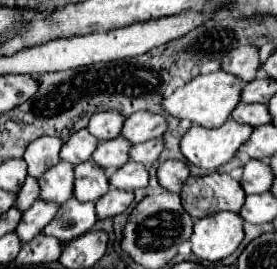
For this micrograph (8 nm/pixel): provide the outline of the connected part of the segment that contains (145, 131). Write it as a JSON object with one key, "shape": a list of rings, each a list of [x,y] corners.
{"shape":[[[136,111],[124,121],[120,135],[132,145],[136,145],[136,143],[144,143],[154,137],[160,137],[164,131],[166,131],[166,119],[162,115],[150,115],[148,111]]]}

